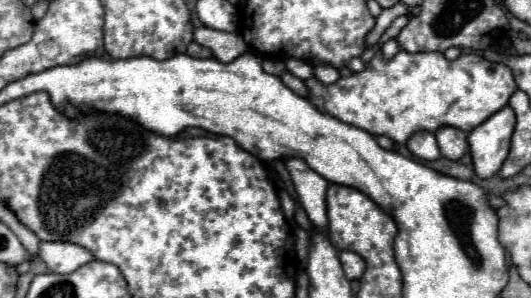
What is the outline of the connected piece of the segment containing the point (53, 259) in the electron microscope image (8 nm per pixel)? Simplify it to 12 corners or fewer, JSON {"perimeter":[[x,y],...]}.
{"perimeter":[[42,242],[38,256],[54,274],[94,258],[70,242]]}

